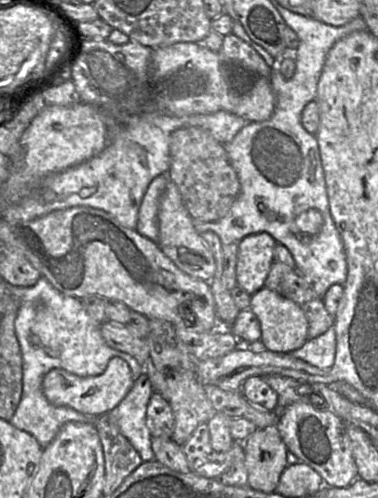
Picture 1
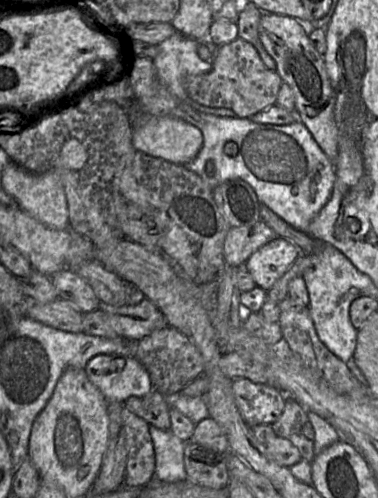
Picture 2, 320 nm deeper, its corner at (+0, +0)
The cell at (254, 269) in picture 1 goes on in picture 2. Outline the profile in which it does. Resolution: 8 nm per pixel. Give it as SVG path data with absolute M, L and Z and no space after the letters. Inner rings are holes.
M276 238L256 250L244 264L256 286L270 290L301 255L299 249L283 238Z

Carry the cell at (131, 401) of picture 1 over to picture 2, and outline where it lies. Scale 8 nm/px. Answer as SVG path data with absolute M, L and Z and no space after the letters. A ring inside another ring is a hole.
M149 425L155 451L155 478L162 482L179 482L187 479L184 463L185 441L172 430Z

